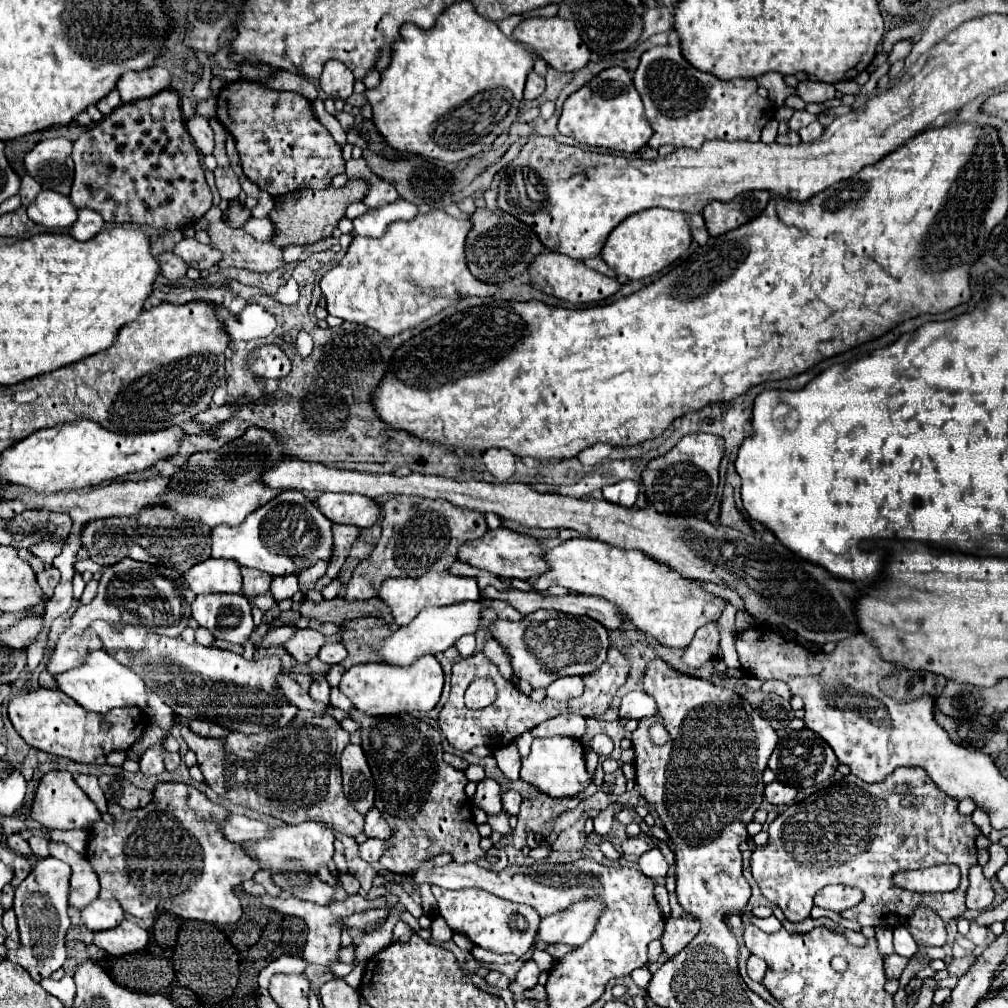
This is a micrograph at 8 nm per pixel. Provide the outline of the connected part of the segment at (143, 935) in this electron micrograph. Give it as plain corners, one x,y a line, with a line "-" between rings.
127,919
111,931
95,933
95,939
93,939
93,943
99,949
107,951
113,957
141,951
141,949
145,949
147,941
149,941
149,933
145,929
141,929
137,923
127,921

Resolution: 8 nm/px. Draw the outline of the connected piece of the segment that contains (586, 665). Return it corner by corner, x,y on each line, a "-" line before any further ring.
539,609
521,621
493,621
491,637
499,641
511,659
511,667
519,679
531,683
533,689
545,689
565,675
587,675
597,671
607,657
607,629
595,619
583,615
565,615
561,611

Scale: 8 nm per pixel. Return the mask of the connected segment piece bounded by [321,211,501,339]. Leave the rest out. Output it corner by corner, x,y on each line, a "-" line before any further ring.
429,211
413,221
397,221
381,239
355,235
347,255
321,279
329,315
361,323
383,337
413,329
425,319
459,303
465,297
493,297
499,285
481,283
465,263
465,239
471,221
461,221
445,211

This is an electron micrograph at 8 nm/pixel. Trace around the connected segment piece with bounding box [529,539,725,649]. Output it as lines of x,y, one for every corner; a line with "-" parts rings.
601,539
561,541
545,553
545,563
549,565
549,571
529,581
535,591
561,585
573,593
607,599
619,607
625,621
637,631
651,635
655,641
671,649
687,647
699,627
721,617
725,605
723,599
703,591
697,581
689,581
677,571
659,565
643,551
619,549

